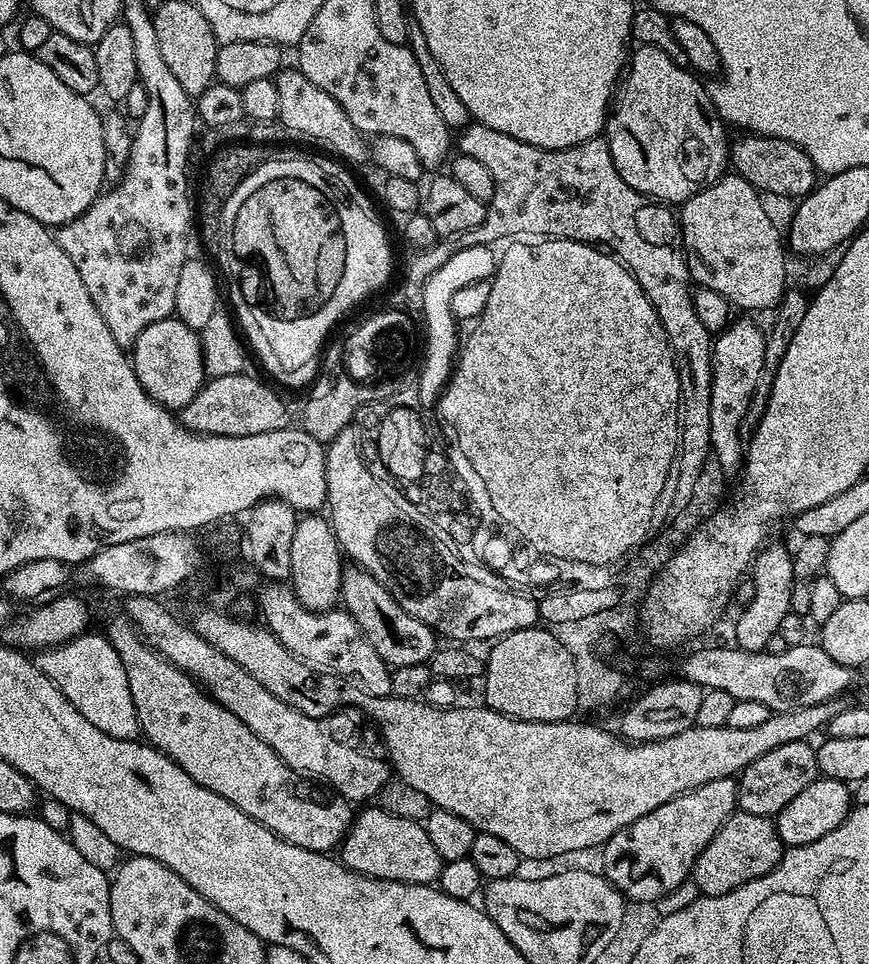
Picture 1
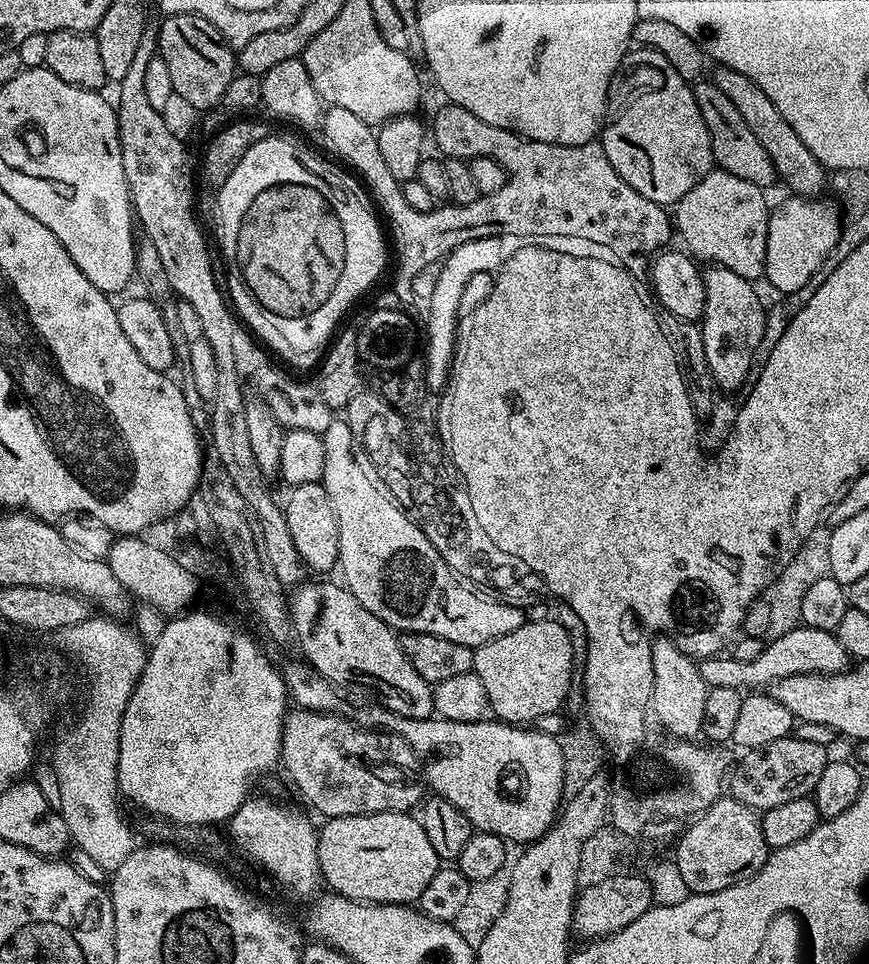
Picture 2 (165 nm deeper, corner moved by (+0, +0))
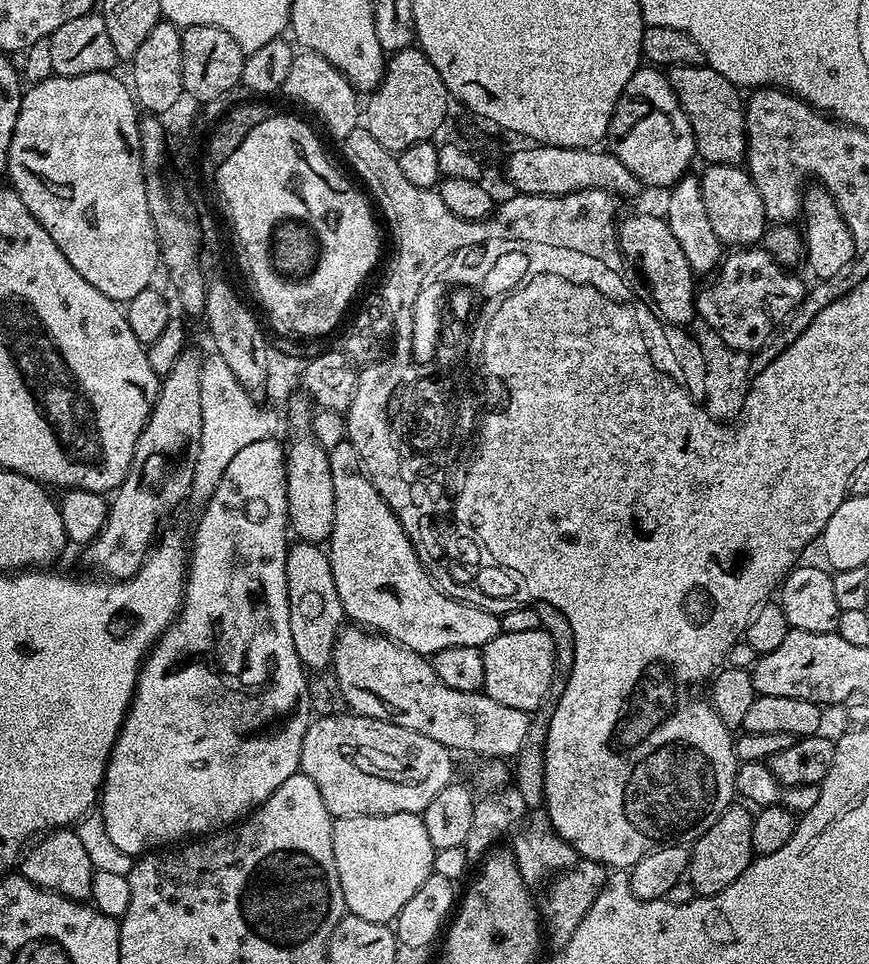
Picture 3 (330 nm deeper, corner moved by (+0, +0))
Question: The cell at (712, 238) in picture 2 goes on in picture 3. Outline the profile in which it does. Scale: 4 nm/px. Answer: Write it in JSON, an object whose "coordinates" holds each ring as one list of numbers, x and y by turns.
{"coordinates":[[710,164,703,170,705,172,699,173,702,202,706,205,710,226,714,226,714,234,718,234,721,244,733,249,759,245,765,237,769,219,764,213,758,186,754,186,747,171,734,164]]}

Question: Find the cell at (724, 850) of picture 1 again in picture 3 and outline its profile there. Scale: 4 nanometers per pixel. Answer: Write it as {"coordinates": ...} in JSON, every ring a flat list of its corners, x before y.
{"coordinates":[[733,803,721,814,718,822,714,822,714,826,710,826,710,830,702,833,691,845,686,878,694,886,697,897,713,896,726,890,726,886,730,886,730,882,734,882,734,878,738,878,742,870,752,865,754,853,750,830,753,813,747,810,749,811,743,803]]}

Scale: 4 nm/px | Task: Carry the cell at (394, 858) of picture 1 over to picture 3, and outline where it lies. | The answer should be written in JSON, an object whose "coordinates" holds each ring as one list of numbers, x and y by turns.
{"coordinates":[[415,812,390,814,389,816,341,816,333,823,334,862,338,866,338,882,342,882,342,898,345,909,366,922,391,925,396,916,414,898,414,890,432,875,432,863,436,857,430,834,426,834,423,815]]}

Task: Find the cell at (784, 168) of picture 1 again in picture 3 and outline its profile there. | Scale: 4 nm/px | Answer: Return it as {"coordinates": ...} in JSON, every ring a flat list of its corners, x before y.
{"coordinates":[[704,64,669,68,666,75,694,134,696,156,704,159,705,165,739,165,746,150,746,130,744,129,744,105,741,89,731,84,718,70]]}

